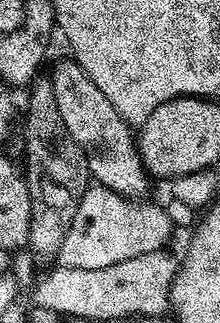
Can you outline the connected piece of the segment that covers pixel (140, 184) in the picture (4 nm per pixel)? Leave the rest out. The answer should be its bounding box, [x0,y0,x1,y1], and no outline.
[48,60,152,200]

